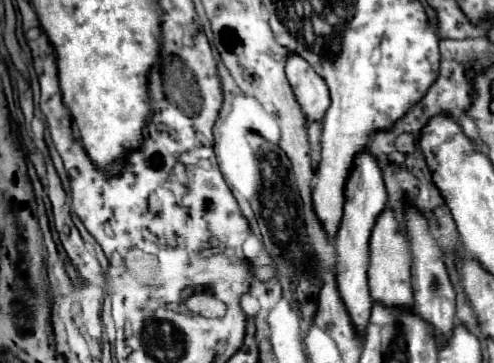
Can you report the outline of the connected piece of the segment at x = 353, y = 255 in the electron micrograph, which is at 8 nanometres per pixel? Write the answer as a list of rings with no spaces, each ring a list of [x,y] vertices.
[[[369,153],[359,155],[357,163],[347,179],[347,185],[345,185],[345,211],[343,211],[339,231],[335,235],[335,251],[337,251],[335,281],[337,281],[339,295],[345,303],[345,309],[351,317],[351,323],[361,339],[365,337],[365,329],[369,325],[371,307],[373,307],[373,299],[369,295],[369,285],[367,285],[369,239],[371,239],[371,231],[373,231],[379,215],[385,211],[385,207],[387,207],[387,191],[385,191],[383,179],[381,179],[381,169]]]

